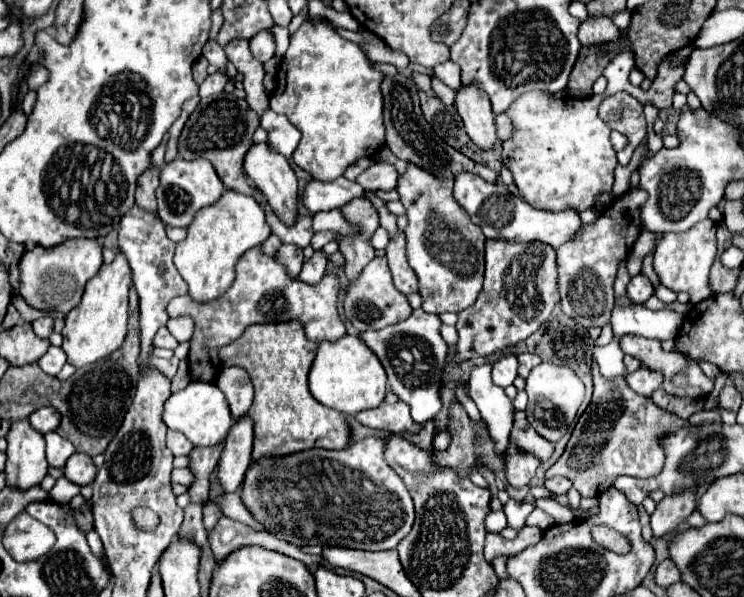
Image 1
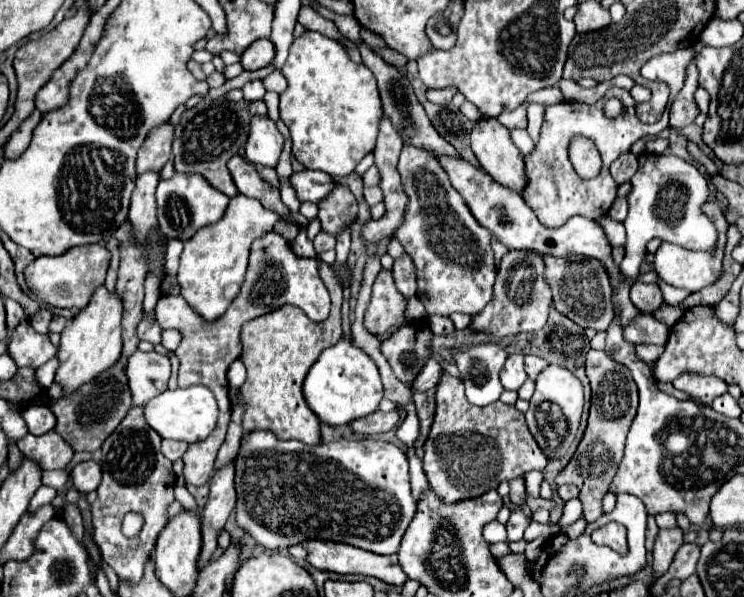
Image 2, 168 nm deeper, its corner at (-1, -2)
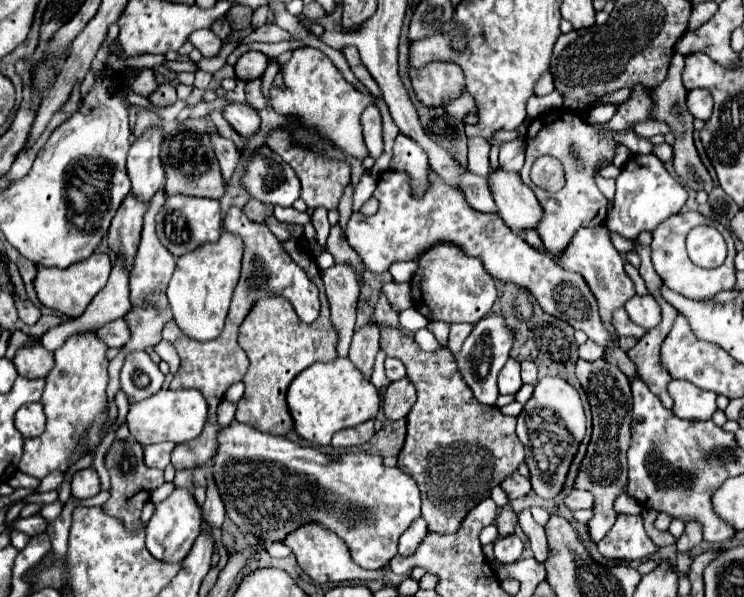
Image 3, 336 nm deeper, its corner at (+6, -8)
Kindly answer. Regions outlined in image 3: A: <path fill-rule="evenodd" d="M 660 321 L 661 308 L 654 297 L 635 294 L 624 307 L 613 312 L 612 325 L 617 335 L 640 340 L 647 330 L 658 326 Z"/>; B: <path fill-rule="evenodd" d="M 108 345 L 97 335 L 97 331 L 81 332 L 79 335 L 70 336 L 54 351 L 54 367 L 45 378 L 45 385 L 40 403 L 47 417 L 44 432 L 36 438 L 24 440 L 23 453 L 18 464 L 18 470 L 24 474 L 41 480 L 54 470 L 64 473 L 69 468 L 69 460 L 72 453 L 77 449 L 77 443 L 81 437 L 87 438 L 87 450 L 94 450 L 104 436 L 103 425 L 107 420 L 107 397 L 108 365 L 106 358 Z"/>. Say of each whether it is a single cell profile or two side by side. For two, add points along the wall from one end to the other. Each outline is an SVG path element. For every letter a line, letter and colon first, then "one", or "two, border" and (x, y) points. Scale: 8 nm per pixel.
A: two, border (624, 307), (628, 317), (646, 330)
B: one

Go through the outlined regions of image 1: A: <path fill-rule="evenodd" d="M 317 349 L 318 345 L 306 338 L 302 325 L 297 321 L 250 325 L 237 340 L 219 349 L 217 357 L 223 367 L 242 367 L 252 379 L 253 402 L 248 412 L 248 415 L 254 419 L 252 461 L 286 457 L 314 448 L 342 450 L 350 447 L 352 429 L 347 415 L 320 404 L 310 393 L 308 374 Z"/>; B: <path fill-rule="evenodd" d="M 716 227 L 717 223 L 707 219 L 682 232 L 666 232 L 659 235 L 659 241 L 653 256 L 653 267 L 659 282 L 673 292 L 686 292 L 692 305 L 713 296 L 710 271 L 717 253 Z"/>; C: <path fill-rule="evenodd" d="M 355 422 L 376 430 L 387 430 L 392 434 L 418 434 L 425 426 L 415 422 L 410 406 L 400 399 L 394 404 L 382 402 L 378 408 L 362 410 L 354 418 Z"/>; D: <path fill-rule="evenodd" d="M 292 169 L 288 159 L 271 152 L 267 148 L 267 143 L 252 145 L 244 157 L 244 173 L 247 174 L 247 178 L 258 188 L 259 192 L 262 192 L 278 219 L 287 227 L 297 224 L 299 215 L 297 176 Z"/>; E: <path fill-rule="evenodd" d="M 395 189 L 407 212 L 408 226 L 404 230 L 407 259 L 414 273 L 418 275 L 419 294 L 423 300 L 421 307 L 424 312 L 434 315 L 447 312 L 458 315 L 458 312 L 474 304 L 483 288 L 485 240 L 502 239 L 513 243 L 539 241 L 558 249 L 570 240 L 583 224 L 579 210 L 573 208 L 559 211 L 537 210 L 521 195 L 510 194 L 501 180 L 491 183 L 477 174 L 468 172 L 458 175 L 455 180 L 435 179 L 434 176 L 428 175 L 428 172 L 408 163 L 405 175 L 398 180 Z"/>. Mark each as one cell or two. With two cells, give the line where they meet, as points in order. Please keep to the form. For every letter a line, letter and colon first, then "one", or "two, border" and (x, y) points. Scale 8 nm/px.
A: one
B: one
C: one
D: one
E: two, border (455, 180), (452, 185), (453, 199), (469, 219), (481, 230), (486, 239)

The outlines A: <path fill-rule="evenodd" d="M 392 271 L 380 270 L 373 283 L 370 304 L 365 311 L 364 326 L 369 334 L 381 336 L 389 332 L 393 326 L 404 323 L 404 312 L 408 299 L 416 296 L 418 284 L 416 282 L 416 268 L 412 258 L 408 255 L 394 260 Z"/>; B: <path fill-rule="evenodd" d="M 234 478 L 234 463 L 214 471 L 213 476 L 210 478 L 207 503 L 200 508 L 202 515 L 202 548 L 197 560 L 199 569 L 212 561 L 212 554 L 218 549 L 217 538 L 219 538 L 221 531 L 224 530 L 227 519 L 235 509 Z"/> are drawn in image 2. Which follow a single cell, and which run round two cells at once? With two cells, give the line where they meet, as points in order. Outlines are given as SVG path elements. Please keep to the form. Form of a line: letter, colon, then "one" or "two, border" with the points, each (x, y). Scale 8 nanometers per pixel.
A: two, border (392, 271), (391, 276), (395, 287), (407, 299)
B: one

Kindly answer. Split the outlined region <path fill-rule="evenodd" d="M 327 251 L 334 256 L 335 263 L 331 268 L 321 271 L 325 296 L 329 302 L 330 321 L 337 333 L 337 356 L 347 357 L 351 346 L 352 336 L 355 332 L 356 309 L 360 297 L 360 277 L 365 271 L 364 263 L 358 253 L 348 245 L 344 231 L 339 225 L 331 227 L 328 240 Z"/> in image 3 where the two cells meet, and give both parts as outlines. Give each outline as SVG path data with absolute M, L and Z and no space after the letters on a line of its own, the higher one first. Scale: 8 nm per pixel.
M335 225L330 229L327 240L327 251L331 252L331 255L334 256L335 263L348 263L352 265L359 277L366 270L358 253L348 245L344 231L341 230L339 225Z
M334 263L321 271L330 321L337 333L337 356L347 357L355 332L356 309L360 297L360 277L348 263Z

